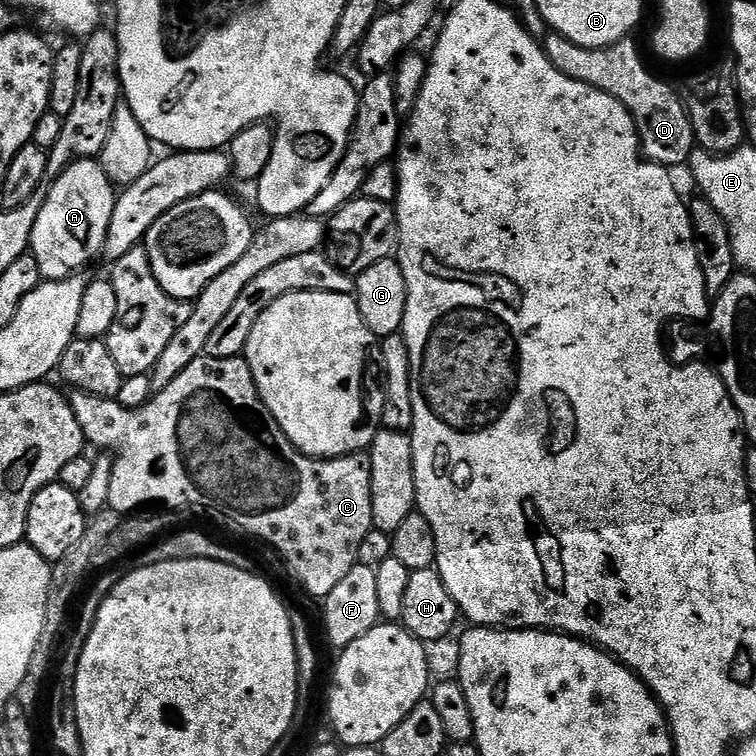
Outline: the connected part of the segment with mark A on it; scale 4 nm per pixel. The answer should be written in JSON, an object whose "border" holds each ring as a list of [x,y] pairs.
{"border":[[[99,159],[75,160],[64,173],[51,181],[48,197],[38,214],[38,222],[34,222],[30,255],[38,262],[38,270],[44,280],[65,280],[85,271],[91,260],[100,260],[104,251],[106,234],[110,230],[110,218],[114,214],[117,189],[111,178],[104,173]]]}

